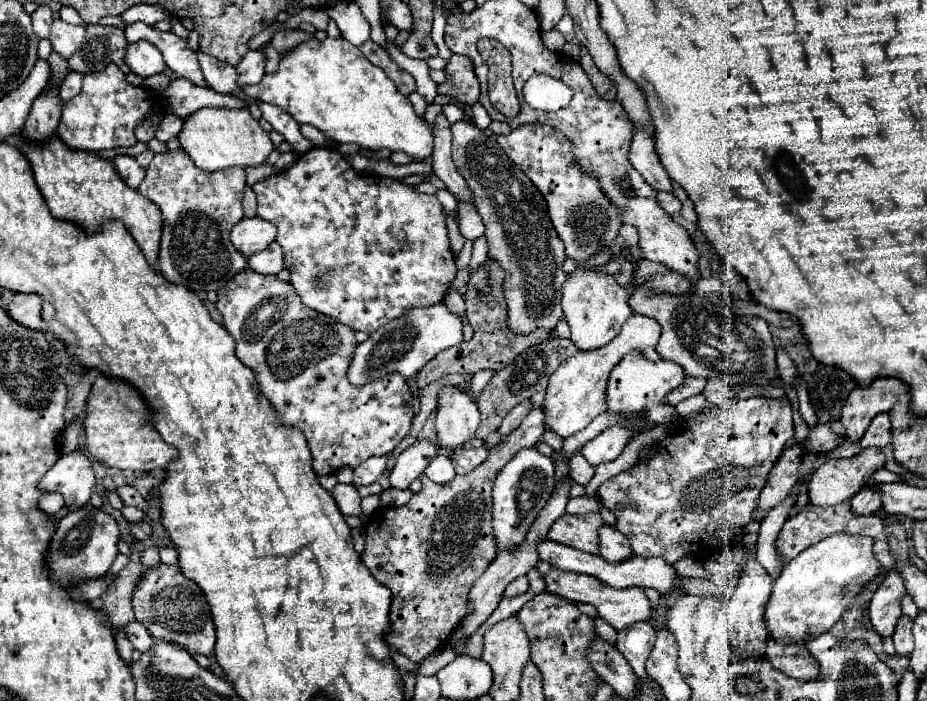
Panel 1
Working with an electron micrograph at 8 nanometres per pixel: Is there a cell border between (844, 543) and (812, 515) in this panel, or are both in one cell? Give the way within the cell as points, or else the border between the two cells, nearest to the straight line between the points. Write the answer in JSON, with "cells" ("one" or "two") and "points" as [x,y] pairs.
{"cells":"two","points":[[808,548],[817,544],[820,540],[834,535],[836,532],[849,532],[851,535],[869,536],[872,539]]}

